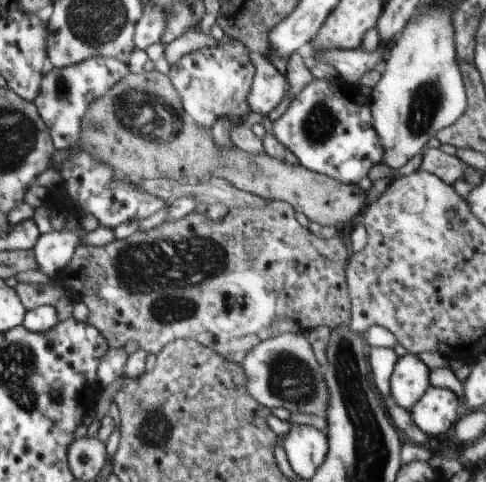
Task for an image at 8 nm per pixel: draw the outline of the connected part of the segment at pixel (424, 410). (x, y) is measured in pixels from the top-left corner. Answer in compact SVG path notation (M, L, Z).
M430 386L410 413L421 431L442 439L456 425L459 407L462 407L461 401L450 389Z

